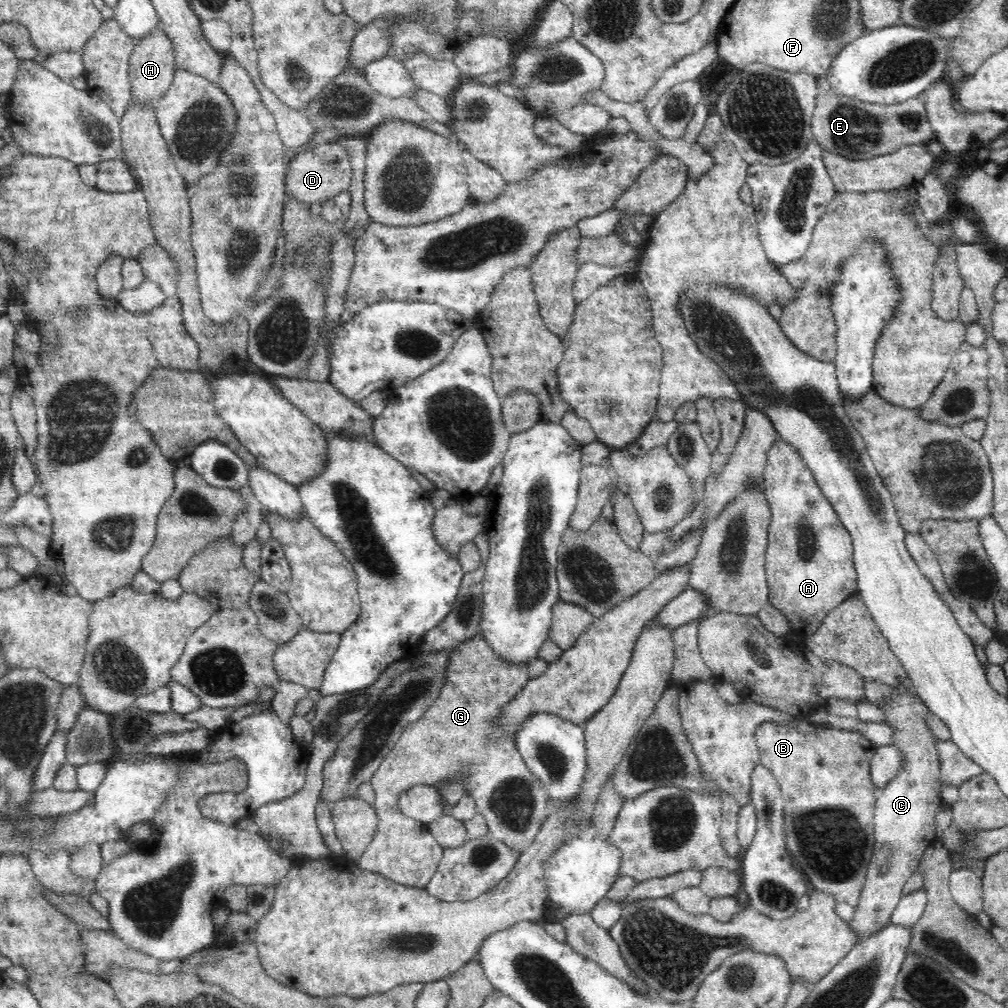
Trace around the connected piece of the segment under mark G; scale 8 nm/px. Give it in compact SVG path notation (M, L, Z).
M480 634L464 640L464 642L461 642L453 649L453 655L451 656L450 662L448 663L446 669L446 682L444 683L438 698L430 705L428 712L426 712L426 715L423 718L411 723L404 730L402 737L398 739L398 743L394 746L393 751L389 753L389 756L386 756L386 759L382 762L382 764L380 764L378 770L374 772L374 777L371 779L371 783L374 787L374 791L376 792L376 796L375 802L372 805L374 809L376 809L376 813L378 813L378 828L376 828L374 838L372 838L372 842L368 844L363 856L360 857L358 861L354 862L356 866L360 867L362 870L378 873L379 875L393 880L398 884L426 889L426 884L432 880L432 876L434 876L434 874L436 874L436 870L438 870L438 864L442 861L444 849L442 849L442 846L437 843L434 835L429 831L429 828L425 824L420 823L419 821L411 820L406 817L402 811L400 811L400 807L398 807L398 800L400 800L400 796L402 794L409 792L414 785L436 787L447 779L456 779L459 776L458 774L466 775L464 778L463 776L460 776L462 783L464 783L462 784L462 787L464 787L466 795L470 795L470 797L474 799L477 814L481 814L487 820L489 833L496 840L503 842L506 846L514 849L514 851L518 851L520 854L524 853L529 848L532 842L534 842L534 839L536 839L536 836L538 836L538 833L540 832L549 813L550 806L548 804L548 794L546 790L543 790L541 780L539 780L526 766L526 763L523 762L522 756L517 750L513 738L511 738L507 732L501 732L501 730L499 730L497 717L500 715L500 710L502 710L502 708L504 708L510 700L514 700L514 698L516 698L516 694L522 690L524 684L526 684L526 682L530 679L530 675L528 675L528 662L510 663L508 661L504 661L500 655L496 655L496 653L494 653L494 649L490 649L490 644L488 644L488 641L486 641L486 639L484 639L484 637Z

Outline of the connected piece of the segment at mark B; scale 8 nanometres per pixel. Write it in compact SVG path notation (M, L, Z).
M794 718L790 725L780 725L777 721L762 722L755 733L761 764L768 767L780 784L782 797L784 801L784 835L786 835L786 846L794 864L800 869L806 877L808 884L816 890L827 892L837 901L847 902L848 904L857 905L859 898L866 882L866 872L870 860L873 858L875 848L874 836L874 808L876 806L876 786L872 783L870 775L871 761L874 759L876 748L870 743L867 737L854 730L836 729L815 725L806 718Z

